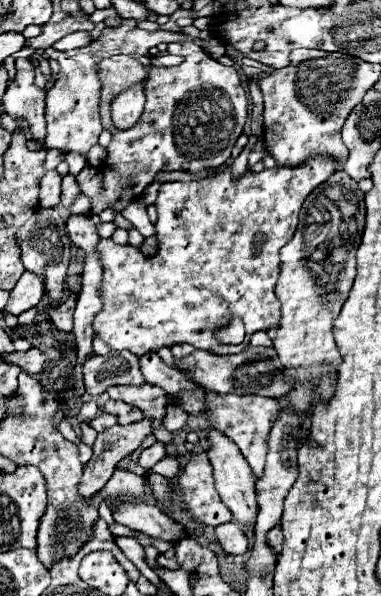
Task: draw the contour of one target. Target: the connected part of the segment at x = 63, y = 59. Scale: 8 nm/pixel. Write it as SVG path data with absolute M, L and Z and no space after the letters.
M122 20L122 26L118 28L104 28L102 36L94 42L90 42L86 48L72 50L72 52L58 52L50 50L52 58L60 64L58 78L52 88L46 90L46 148L58 148L62 152L78 152L82 156L88 154L88 150L98 144L98 136L104 130L100 124L100 90L102 82L98 76L98 62L104 58L112 58L116 54L148 54L149 49L160 43L170 44L191 40L204 50L211 45L220 43L218 38L204 41L200 38L192 38L181 32L164 30L145 31L136 28L136 20Z

